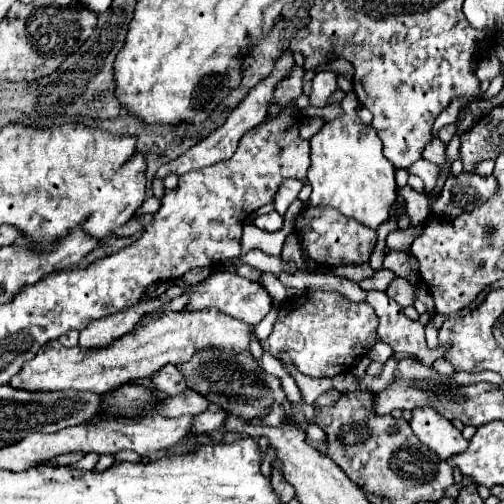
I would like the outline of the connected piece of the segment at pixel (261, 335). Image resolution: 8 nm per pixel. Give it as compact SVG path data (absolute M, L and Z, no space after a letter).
M273 306L268 315L256 326L254 326L254 333L259 341L265 340L273 329L273 324L278 318L279 308Z

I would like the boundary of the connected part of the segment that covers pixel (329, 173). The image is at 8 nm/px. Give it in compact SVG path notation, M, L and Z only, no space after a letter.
M348 91L340 103L342 115L324 123L322 129L310 139L310 169L308 183L312 185L312 207L334 207L342 215L360 221L366 227L378 229L390 213L392 203L398 199L394 181L394 167L382 155L382 143L372 125L366 125L356 115L358 99Z

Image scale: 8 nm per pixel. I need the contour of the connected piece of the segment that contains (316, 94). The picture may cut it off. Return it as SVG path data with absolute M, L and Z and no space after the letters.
M320 71L312 79L312 93L310 93L310 105L312 107L324 107L328 97L338 89L336 85L338 73L334 71Z

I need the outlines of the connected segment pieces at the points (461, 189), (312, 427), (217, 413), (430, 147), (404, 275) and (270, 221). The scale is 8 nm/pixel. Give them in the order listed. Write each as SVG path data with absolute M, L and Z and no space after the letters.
M460 173L458 177L450 175L444 183L440 197L432 203L432 211L444 219L456 219L456 215L462 215L464 211L472 211L480 203L486 203L496 193L496 187L498 187L498 183L494 177L484 177L478 173Z
M310 423L308 427L306 427L306 439L308 439L308 443L312 445L312 447L318 447L318 451L322 451L322 453L326 453L326 439L324 439L324 431L316 425L316 423Z
M210 403L204 413L200 413L200 415L194 417L194 421L192 421L192 431L190 431L190 433L196 435L196 433L216 431L216 429L222 427L224 419L226 419L226 413L224 413L216 403Z
M434 137L434 139L424 147L422 157L428 159L428 161L432 161L432 163L436 163L436 165L442 165L442 163L444 163L444 149L446 149L446 145L440 143L440 139Z
M390 251L384 257L384 269L392 271L400 279L406 279L410 285L418 285L418 261L410 251Z
M272 211L268 215L262 215L262 217L258 217L254 221L254 225L260 227L260 229L264 229L264 231L278 231L278 229L282 229L282 223L284 221L282 221L282 217L276 211Z

